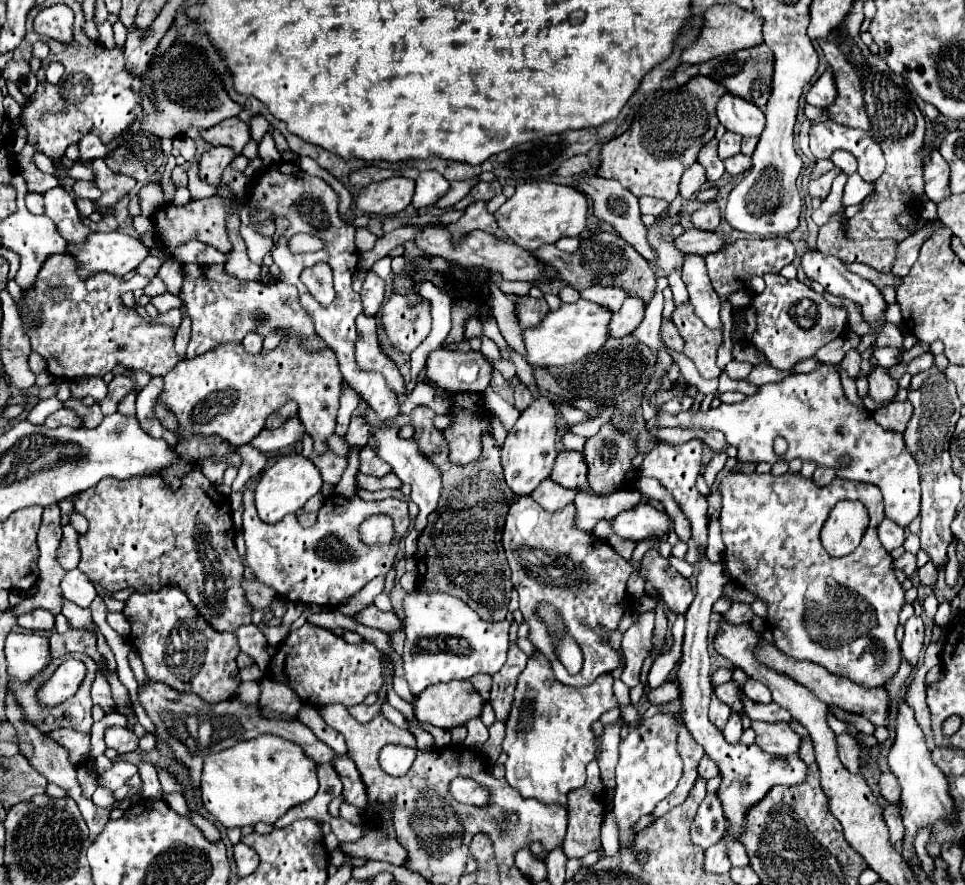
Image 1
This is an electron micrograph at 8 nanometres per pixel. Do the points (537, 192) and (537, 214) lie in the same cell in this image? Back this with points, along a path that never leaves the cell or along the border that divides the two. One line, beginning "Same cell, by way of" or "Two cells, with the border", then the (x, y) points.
Same cell, by way of (540, 205)

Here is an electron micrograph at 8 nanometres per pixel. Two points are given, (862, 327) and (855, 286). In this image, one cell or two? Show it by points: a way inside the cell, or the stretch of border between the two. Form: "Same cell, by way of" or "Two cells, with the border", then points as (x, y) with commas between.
Two cells, with the border (826, 292), (848, 301), (853, 301), (856, 305), (859, 305), (861, 314), (864, 316), (866, 323), (870, 324), (874, 333)

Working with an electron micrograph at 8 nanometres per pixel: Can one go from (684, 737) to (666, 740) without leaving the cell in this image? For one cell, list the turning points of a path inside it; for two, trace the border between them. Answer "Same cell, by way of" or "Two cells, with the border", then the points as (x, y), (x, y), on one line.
Two cells, with the border (652, 814), (657, 804), (668, 798), (671, 792), (674, 792), (683, 775), (683, 761), (677, 750), (680, 723)

